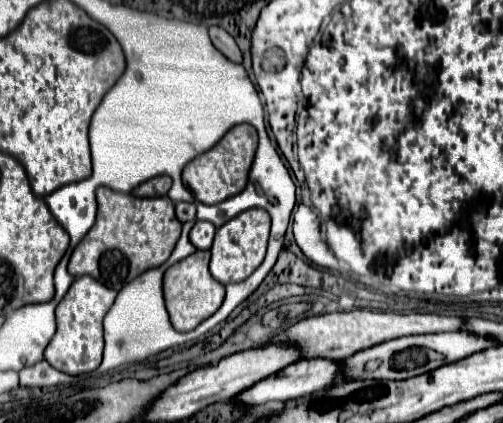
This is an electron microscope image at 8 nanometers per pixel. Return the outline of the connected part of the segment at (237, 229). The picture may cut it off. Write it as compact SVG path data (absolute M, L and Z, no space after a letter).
M250 208L238 214L236 218L228 220L224 226L220 226L216 232L214 244L210 248L212 252L210 274L214 276L214 280L218 280L220 284L246 280L264 260L268 234L270 234L270 216L262 208Z

